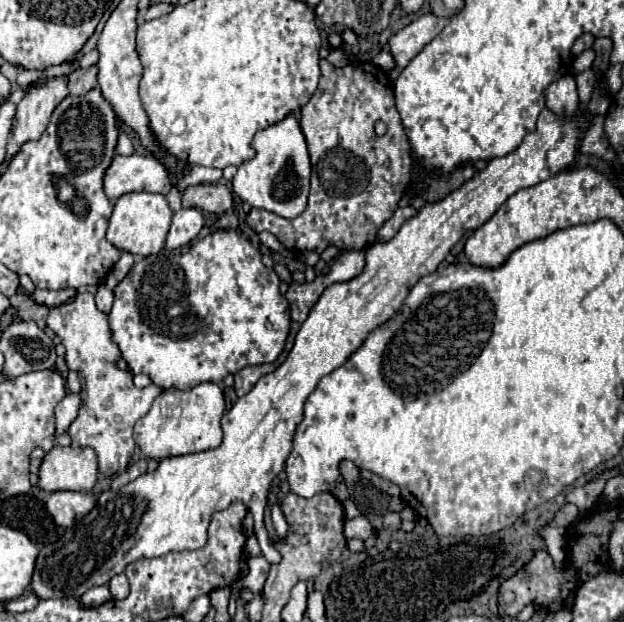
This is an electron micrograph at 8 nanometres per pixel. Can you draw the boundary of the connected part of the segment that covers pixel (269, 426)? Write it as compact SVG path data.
M545 107L539 115L537 129L529 133L523 143L509 155L491 159L487 169L477 173L471 181L461 185L457 191L447 195L445 199L425 205L413 219L407 219L399 233L387 241L387 243L373 243L367 249L367 263L365 271L345 283L335 283L325 289L325 293L319 297L315 307L311 309L309 317L301 325L295 345L289 351L287 359L273 371L263 375L255 387L243 395L229 413L223 415L223 443L215 449L191 453L191 455L179 455L179 457L167 457L159 461L159 467L155 471L147 471L145 475L139 475L135 481L125 485L121 491L103 491L97 507L87 513L79 523L75 523L71 529L63 533L63 537L47 547L41 549L35 563L35 573L31 577L31 591L41 599L55 599L55 597L81 597L85 591L97 585L105 585L111 581L113 575L119 575L125 571L125 567L137 559L151 559L165 555L169 551L183 551L183 549L199 549L207 541L207 527L211 521L211 515L215 511L227 509L233 501L243 501L243 505L253 513L255 517L255 535L261 545L263 557L269 563L279 563L281 555L271 545L269 531L263 521L263 511L267 505L267 495L271 489L273 479L283 471L285 459L289 457L293 449L293 435L297 425L303 419L303 405L307 397L315 391L321 377L329 375L333 369L341 367L367 339L367 335L383 325L387 319L391 319L403 305L405 297L409 295L411 287L425 275L433 273L437 265L445 259L445 255L451 251L451 247L467 233L481 227L487 219L493 217L493 213L519 189L537 185L551 175L563 171L569 167L569 163L575 159L575 147L581 137L581 133L589 127L591 117L583 111L579 119L563 119Z

